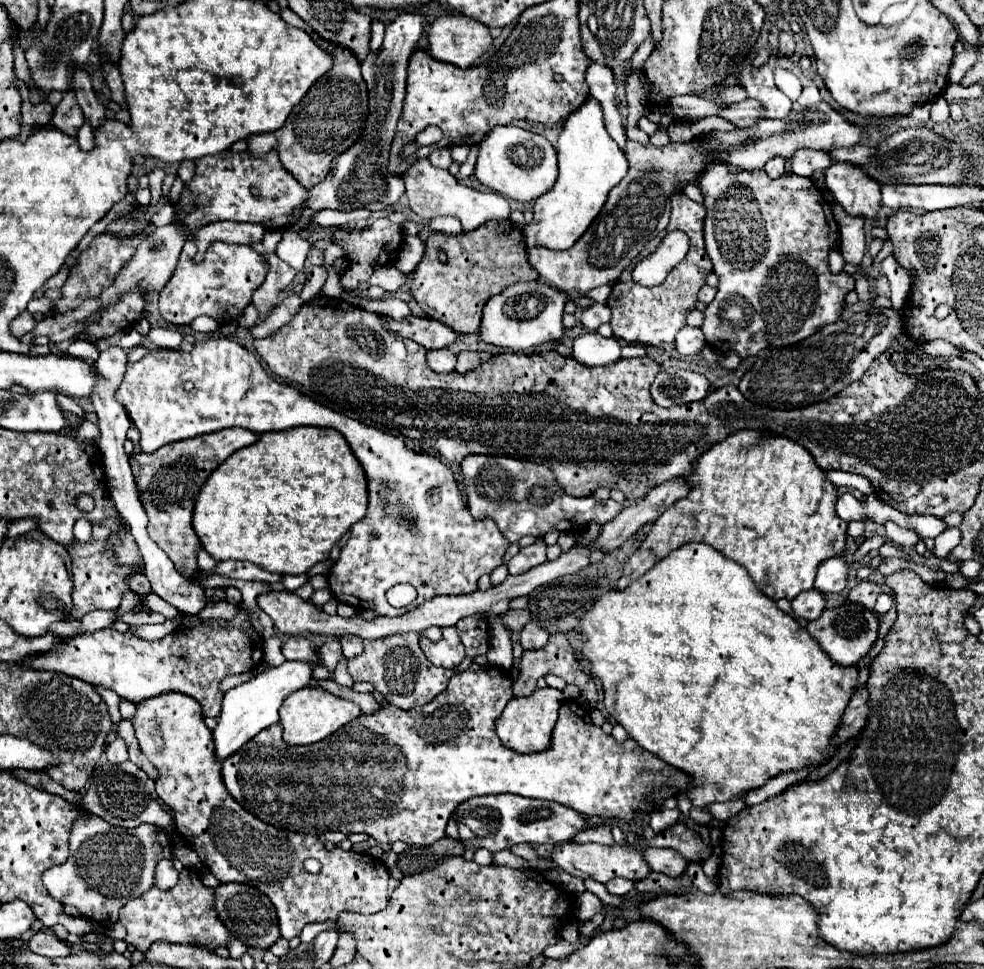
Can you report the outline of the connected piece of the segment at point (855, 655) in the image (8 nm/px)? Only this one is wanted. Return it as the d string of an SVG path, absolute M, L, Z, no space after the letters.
M849 600L833 604L831 608L825 608L825 612L817 620L807 624L807 632L819 642L821 650L829 654L829 658L839 666L857 664L861 656L869 650L873 640L877 640L877 630L879 630L877 612L861 608L861 604L853 604Z

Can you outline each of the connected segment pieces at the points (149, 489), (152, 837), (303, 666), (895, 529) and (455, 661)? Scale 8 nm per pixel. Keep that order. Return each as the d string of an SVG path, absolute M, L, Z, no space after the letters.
M229 428L225 432L215 432L209 436L195 436L193 440L181 440L177 444L167 444L165 448L153 454L135 454L131 456L131 470L135 476L139 500L149 518L149 536L151 540L165 550L175 568L185 578L193 578L199 570L197 552L201 550L199 536L191 526L195 500L201 492L201 486L211 476L211 472L227 460L229 454L257 442L255 432L245 432L243 428Z
M81 810L69 836L69 860L45 870L41 878L55 900L75 906L81 916L95 924L111 926L117 922L125 902L141 896L155 884L153 872L163 856L173 856L173 848L169 836L155 824L141 824L133 830L125 830Z
M283 662L281 666L261 672L255 678L251 678L249 682L243 682L239 686L227 690L225 698L223 698L223 708L219 714L217 728L213 730L217 762L227 760L237 750L241 750L241 746L247 744L253 736L257 736L267 726L275 724L279 720L279 708L281 708L283 700L289 694L305 688L309 684L309 680L313 678L311 676L313 666L315 666L313 662Z
M892 520L886 522L884 526L885 530L887 530L887 538L895 546L899 546L899 548L911 548L911 546L915 546L919 542L919 536L915 532L905 530L905 528L899 528Z
M455 627L443 629L443 638L436 642L421 636L421 649L431 664L441 668L457 668L465 658L465 648Z

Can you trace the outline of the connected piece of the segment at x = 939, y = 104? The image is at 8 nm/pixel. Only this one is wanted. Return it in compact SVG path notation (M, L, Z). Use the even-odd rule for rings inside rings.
M937 96L933 102L931 102L931 120L933 122L943 122L949 118L949 106L945 102L943 96Z

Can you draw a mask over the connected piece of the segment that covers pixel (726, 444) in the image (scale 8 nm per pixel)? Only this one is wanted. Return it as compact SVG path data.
M737 430L723 442L717 442L707 452L703 452L693 462L693 470L685 476L685 482L691 486L689 494L683 500L671 504L653 522L651 532L625 562L623 576L617 580L617 588L629 586L677 546L687 542L705 542L741 564L751 574L757 588L765 596L769 594L771 600L793 600L799 592L813 588L817 564L825 558L839 556L845 548L847 522L835 512L837 488L829 484L827 472L821 472L821 468L813 464L813 456L809 456L805 448L785 436L773 436L773 432Z

